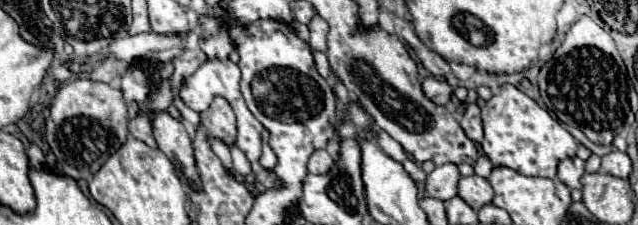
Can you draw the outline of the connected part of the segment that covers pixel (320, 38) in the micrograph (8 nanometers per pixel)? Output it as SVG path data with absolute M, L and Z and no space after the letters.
M314 16L312 22L308 24L310 28L310 46L312 50L316 52L326 52L328 46L326 46L326 38L328 38L328 24L320 18L320 16Z

